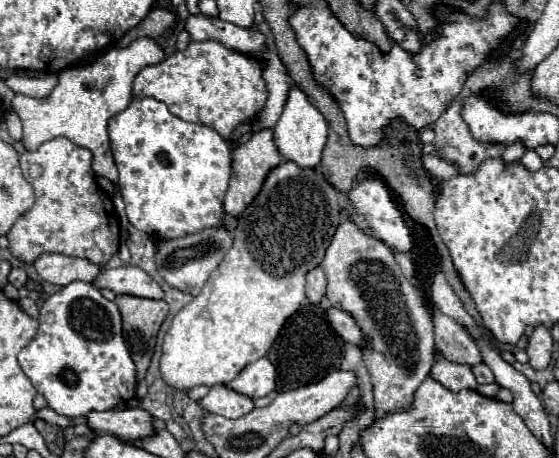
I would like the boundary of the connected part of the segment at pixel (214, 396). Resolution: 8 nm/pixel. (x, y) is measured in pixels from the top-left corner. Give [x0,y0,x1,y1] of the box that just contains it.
[198,384,254,418]

